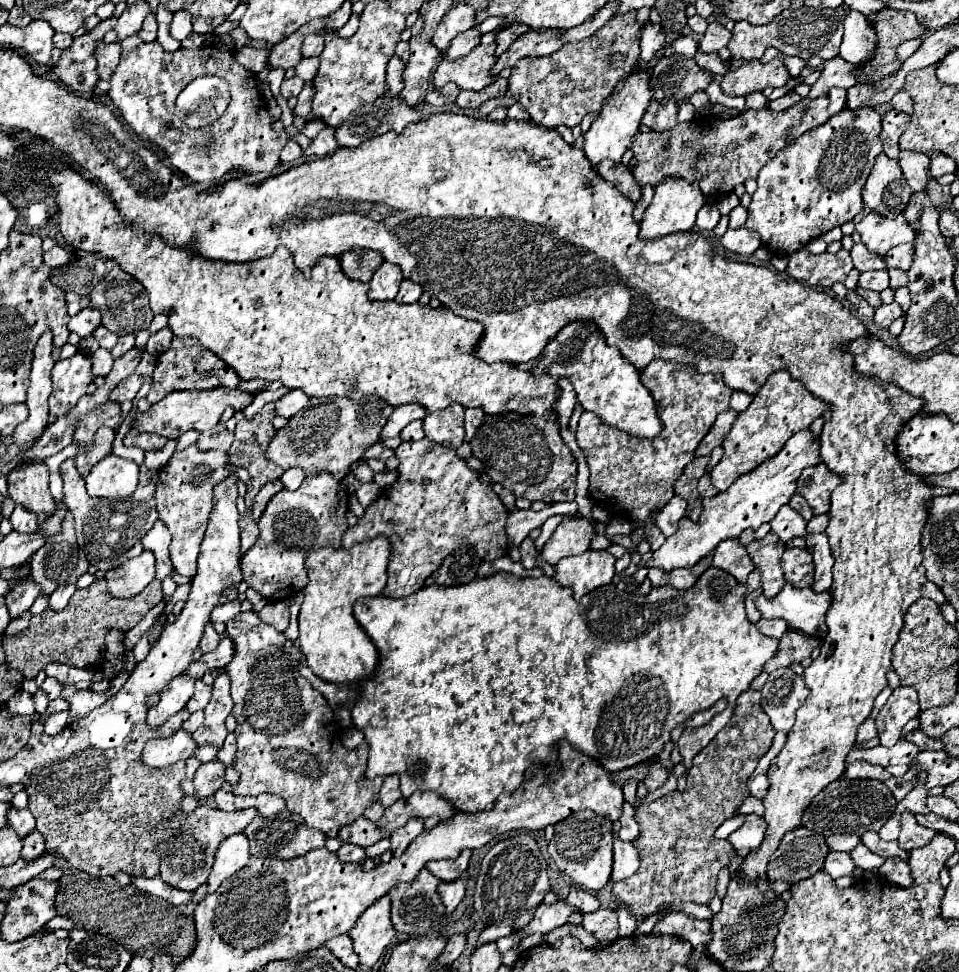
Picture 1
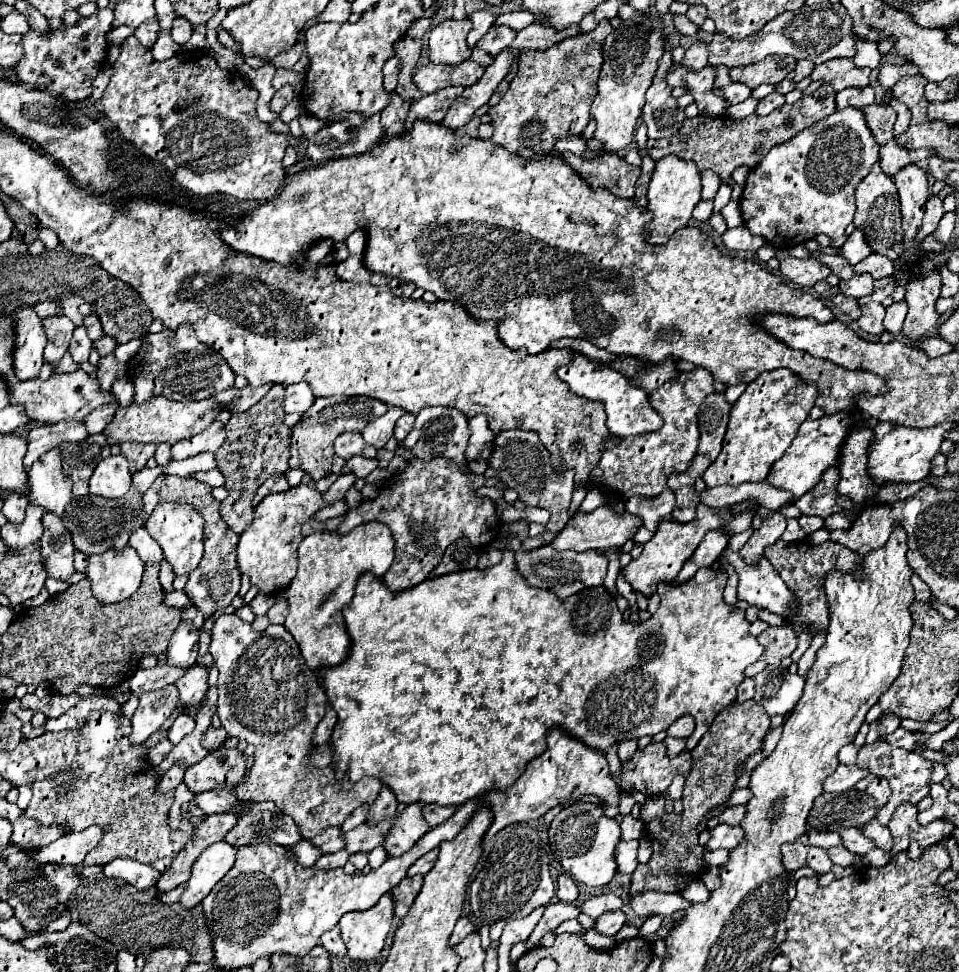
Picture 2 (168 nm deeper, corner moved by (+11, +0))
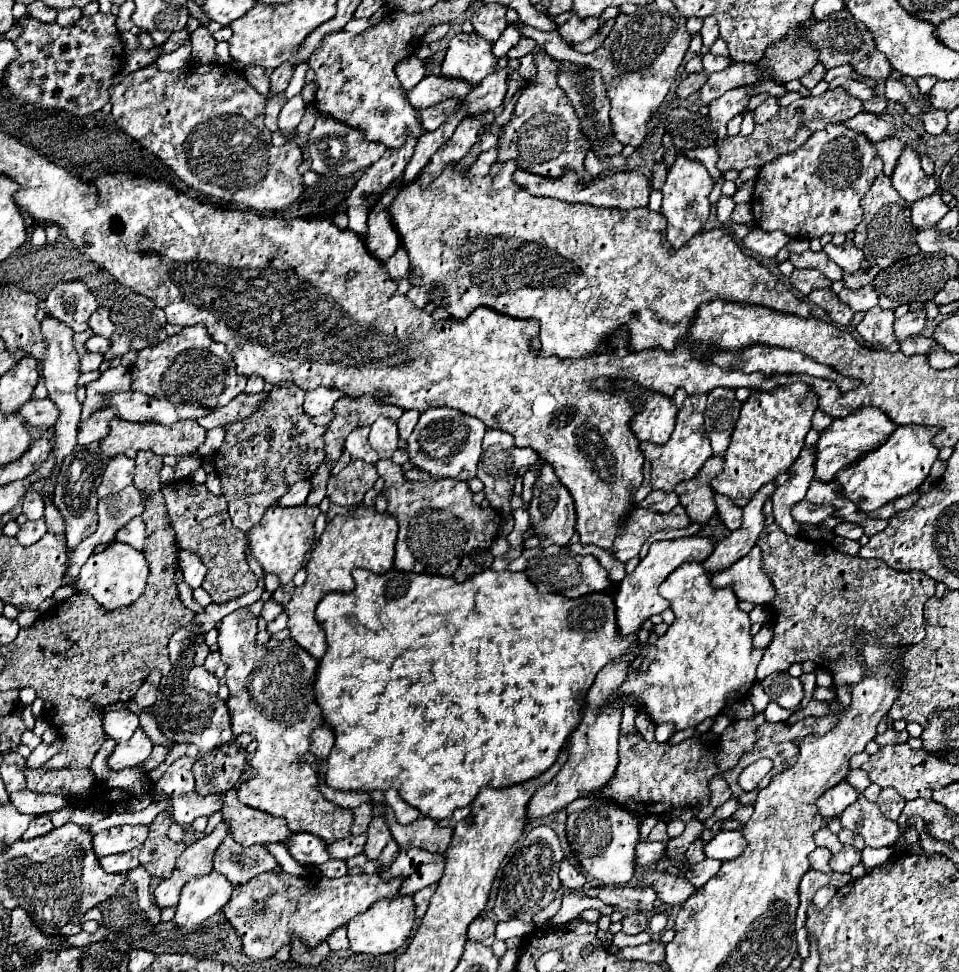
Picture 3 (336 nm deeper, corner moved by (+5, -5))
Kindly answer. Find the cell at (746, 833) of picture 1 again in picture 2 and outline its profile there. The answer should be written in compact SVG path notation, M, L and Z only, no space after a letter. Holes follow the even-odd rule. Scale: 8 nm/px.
M719 823L717 827L709 829L711 837L707 841L705 847L709 847L709 851L715 851L715 849L733 849L737 847L745 833L741 827L731 827L731 825L725 825L725 823Z

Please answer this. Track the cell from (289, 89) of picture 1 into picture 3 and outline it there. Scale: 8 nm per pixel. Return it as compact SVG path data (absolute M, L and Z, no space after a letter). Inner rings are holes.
M293 96L291 100L287 100L287 104L283 106L283 110L279 114L279 130L289 132L289 130L297 128L297 124L301 122L303 110L305 110L305 102L301 100L301 96Z

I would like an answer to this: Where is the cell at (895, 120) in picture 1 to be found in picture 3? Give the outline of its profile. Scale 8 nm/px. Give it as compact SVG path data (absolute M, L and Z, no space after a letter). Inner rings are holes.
M859 112L845 124L857 132L863 132L873 144L897 134L897 128L893 124L885 122L879 114L873 114L873 112Z

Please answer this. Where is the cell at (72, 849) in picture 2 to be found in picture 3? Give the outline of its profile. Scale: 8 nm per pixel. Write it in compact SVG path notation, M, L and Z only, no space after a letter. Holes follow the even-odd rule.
M113 826L93 836L91 852L101 858L107 854L123 854L143 844L147 838L147 826Z

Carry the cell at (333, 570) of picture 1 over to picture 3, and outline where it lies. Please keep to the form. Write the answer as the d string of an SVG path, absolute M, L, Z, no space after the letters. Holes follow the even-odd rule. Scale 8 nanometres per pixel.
M359 506L359 510L349 516L335 516L325 532L319 538L317 548L311 552L311 558L307 562L307 580L301 588L295 588L291 602L285 606L285 612L289 616L289 632L291 638L305 648L315 660L321 660L325 656L325 634L315 620L315 608L321 602L321 598L329 592L341 590L351 592L355 582L351 578L353 568L365 568L375 574L385 574L393 568L395 558L395 540L397 540L397 522L393 516L387 516L387 512L377 514L373 508Z

